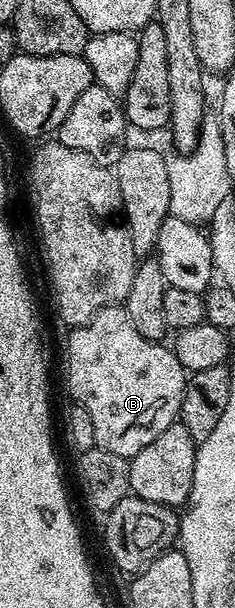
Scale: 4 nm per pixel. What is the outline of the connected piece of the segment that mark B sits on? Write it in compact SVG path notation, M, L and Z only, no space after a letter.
M120 304L98 310L90 322L67 333L68 392L94 421L96 447L131 458L166 426L177 423L189 377L167 343L142 338L129 327L130 317Z

